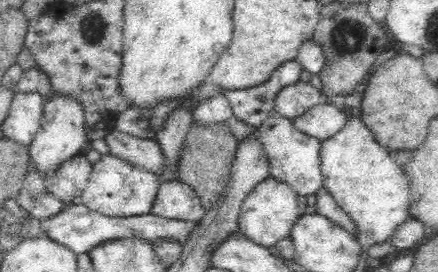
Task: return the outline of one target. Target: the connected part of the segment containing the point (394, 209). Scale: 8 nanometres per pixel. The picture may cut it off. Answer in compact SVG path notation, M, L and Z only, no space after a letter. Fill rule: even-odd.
M338 95L325 98L326 103L333 104L345 113L345 125L332 137L320 141L322 188L352 218L359 232L359 245L368 251L374 243L387 240L401 223L410 218L407 211L411 204L410 184L401 167L389 157L389 151L375 141L361 119L356 114L348 117L345 106L348 97Z

